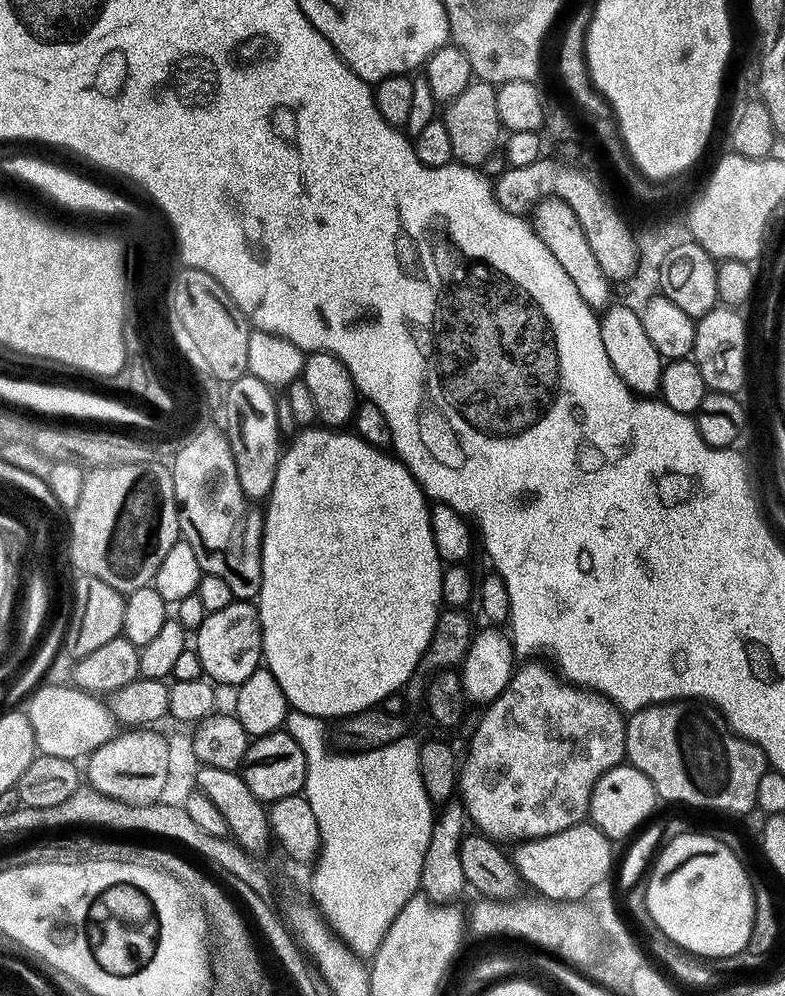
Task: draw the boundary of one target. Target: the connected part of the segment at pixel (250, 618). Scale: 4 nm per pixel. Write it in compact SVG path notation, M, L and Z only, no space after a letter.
M234 600L223 610L207 613L195 631L194 651L202 662L203 675L207 679L220 686L239 686L256 672L263 659L263 636L257 605L251 601Z

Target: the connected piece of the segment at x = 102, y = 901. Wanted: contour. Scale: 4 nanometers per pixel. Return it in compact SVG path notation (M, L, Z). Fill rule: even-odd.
M116 881L115 884L107 884L92 895L92 900L88 900L88 908L84 908L84 916L80 916L76 924L72 924L72 932L80 932L80 936L84 936L84 948L88 948L93 966L99 968L98 977L125 980L143 968L146 958L151 957L154 951L153 945L148 945L148 932L156 934L159 930L159 916L152 914L154 910L156 903L153 903L151 893L141 890L133 883Z

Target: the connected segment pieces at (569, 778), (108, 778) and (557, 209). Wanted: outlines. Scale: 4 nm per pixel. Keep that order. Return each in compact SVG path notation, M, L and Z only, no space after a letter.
M526 662L514 672L508 686L496 700L489 703L483 710L484 717L472 736L472 745L468 748L468 757L463 757L458 781L458 796L464 805L467 819L477 824L483 835L497 841L512 840L511 842L523 842L526 840L541 840L543 836L558 834L570 826L581 823L588 816L588 807L594 786L608 770L617 764L625 763L624 747L626 746L625 713L621 712L612 701L592 689L583 689L579 685L565 682L553 669L546 669L540 662Z
M144 726L139 730L124 730L112 740L98 746L87 757L87 783L103 796L126 804L154 804L161 799L168 784L168 771L172 768L172 752L162 733Z
M555 198L541 200L531 209L530 223L538 238L546 244L546 250L550 250L550 254L554 254L554 258L558 258L558 266L562 266L562 270L566 270L566 274L570 274L570 282L574 282L574 286L578 286L585 302L593 310L607 308L613 299L613 281L609 280L602 270L602 265L594 255L594 250L590 250L590 238L586 238L586 230L582 230L582 222L578 222L578 214L574 214L571 206L565 200Z

